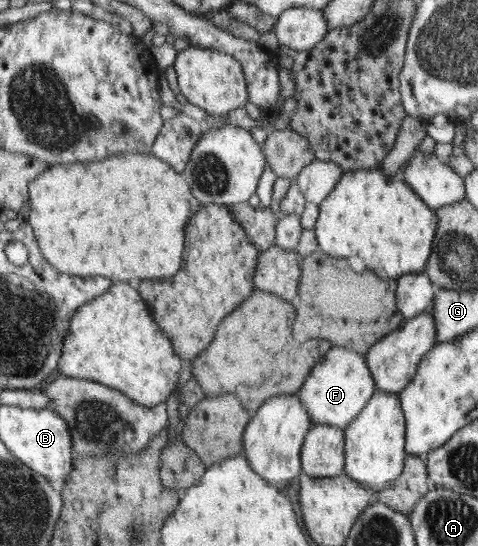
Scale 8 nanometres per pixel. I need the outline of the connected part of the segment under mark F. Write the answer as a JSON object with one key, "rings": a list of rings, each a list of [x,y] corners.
{"rings":[[[332,347],[308,375],[299,399],[312,417],[312,425],[333,425],[347,429],[377,393],[377,384],[367,365],[367,357],[357,349]]]}

